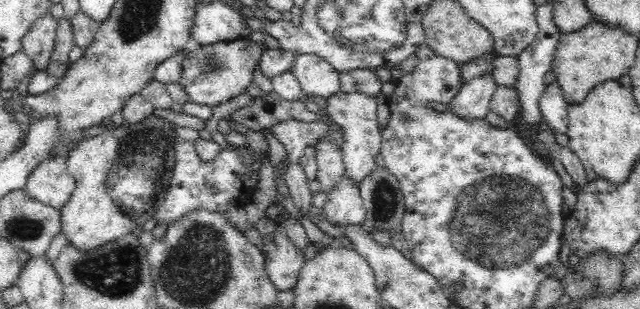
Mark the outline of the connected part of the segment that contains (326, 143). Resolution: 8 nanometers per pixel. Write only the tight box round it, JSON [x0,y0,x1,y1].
[315,136,344,195]

